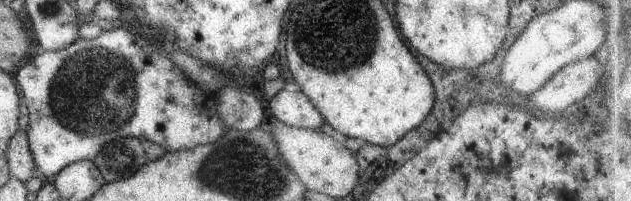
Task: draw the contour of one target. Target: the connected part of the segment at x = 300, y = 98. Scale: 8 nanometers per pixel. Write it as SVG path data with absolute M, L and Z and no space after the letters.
M276 91L270 96L267 103L274 122L313 130L326 123L321 113L315 109L313 103L302 92Z

